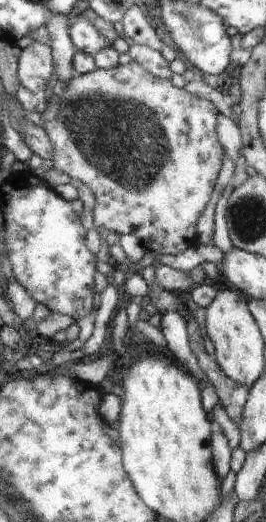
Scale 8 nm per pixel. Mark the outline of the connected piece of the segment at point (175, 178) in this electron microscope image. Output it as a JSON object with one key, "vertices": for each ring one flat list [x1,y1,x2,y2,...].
{"vertices":[[132,60,125,65,117,64,113,69,99,69,85,75,77,74,73,81,69,81,67,89,61,93,54,93,47,103,41,104,43,127,47,137,53,145,53,168,61,171,72,179,79,179,85,183,95,194,96,203,93,207,94,229,102,234,115,231,119,235,133,233,142,241,147,250,155,251,158,254,177,255,191,247,197,246,200,242,196,233,196,225,199,221,201,211,207,207,211,193,217,183,217,171,221,171,223,163,223,147,219,149,217,139,217,117,219,112,215,105,205,99,191,95,183,88,176,87,171,80,155,77,145,67]]}

